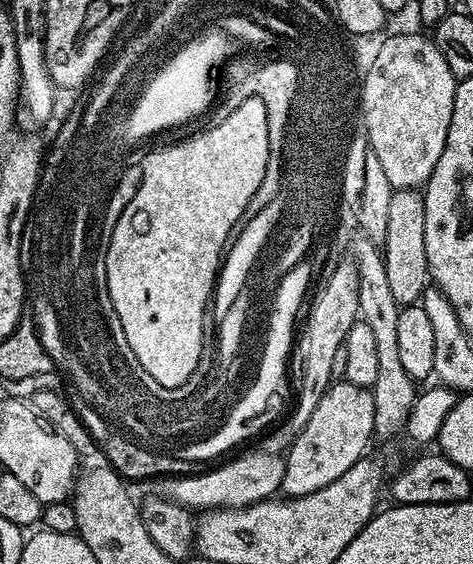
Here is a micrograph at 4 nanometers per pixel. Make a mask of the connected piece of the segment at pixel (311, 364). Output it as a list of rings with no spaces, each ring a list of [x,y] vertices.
[[[349,263],[342,264],[326,280],[326,285],[309,301],[306,325],[301,325],[300,335],[293,341],[293,349],[289,356],[289,371],[298,379],[298,405],[290,412],[286,424],[277,425],[278,432],[271,431],[269,447],[274,450],[288,450],[296,442],[296,438],[304,430],[308,418],[312,418],[312,410],[316,410],[316,402],[327,390],[332,381],[332,362],[336,350],[345,345],[348,330],[360,319],[360,278]]]

